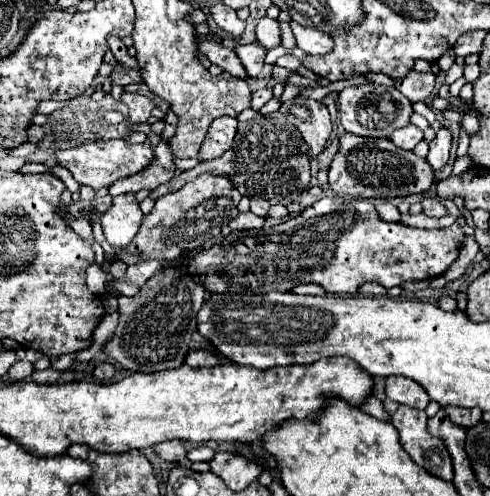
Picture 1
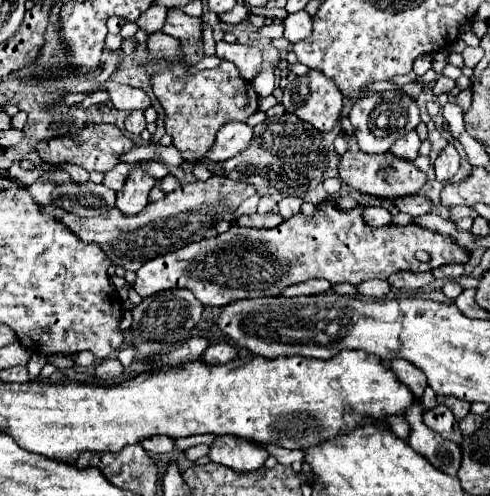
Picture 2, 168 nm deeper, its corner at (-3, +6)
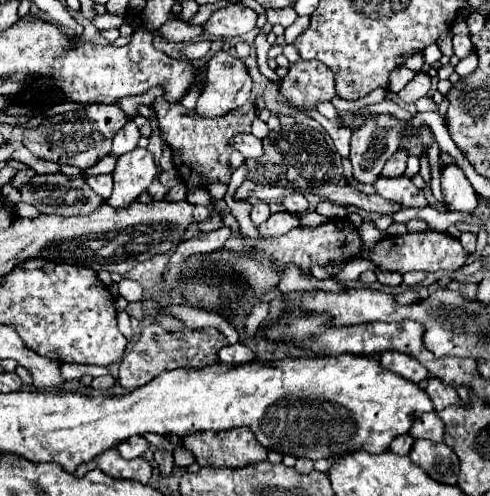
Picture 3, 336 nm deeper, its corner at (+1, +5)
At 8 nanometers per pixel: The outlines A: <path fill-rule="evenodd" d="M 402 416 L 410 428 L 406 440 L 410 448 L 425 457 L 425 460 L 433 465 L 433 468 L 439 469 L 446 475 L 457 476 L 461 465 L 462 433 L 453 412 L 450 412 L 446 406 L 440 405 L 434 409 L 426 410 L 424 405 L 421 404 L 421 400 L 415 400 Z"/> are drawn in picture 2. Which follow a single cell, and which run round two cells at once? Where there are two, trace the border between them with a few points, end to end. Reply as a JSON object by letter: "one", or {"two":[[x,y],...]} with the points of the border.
{"A":{"two":[[426,410],[422,414],[422,420],[430,428],[459,446]]}}

